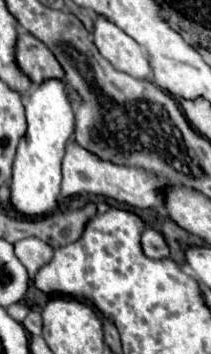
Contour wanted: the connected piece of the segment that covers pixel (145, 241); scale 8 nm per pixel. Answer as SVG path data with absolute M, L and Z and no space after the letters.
M147 228L143 232L143 238L141 238L141 246L143 246L143 252L151 258L163 258L163 256L169 256L169 246L167 242L163 240L163 236L153 230L153 228Z

